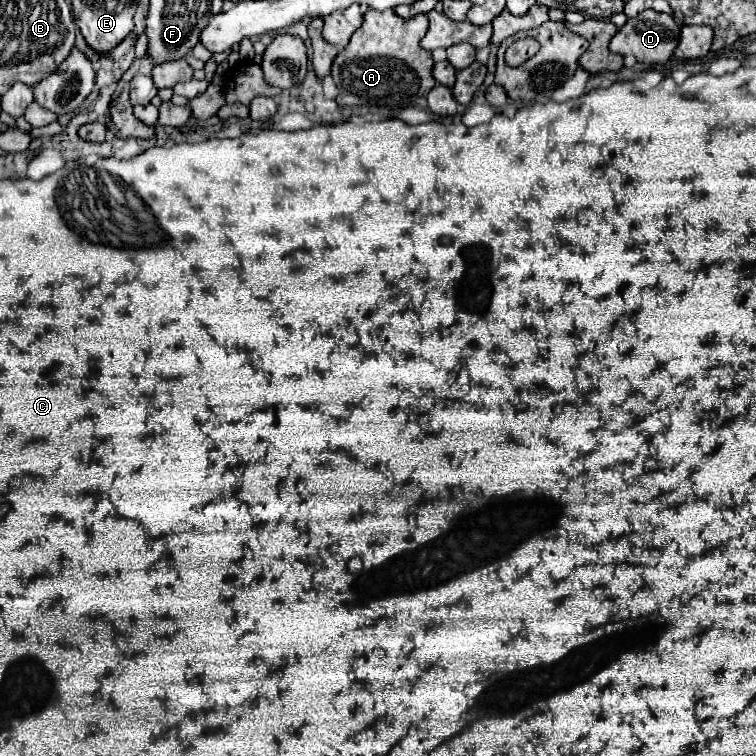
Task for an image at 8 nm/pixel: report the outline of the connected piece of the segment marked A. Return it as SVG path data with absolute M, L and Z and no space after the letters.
M369 8L363 16L363 24L361 28L351 36L351 42L345 46L343 52L339 52L333 60L333 68L331 68L331 76L339 88L339 96L337 102L341 106L355 106L355 104L377 104L377 106L413 106L417 102L417 98L425 96L433 86L435 86L435 78L431 74L433 70L433 58L429 50L423 50L419 46L421 38L425 36L429 26L429 20L425 14L415 16L415 18L401 18L397 16L393 10L387 12L377 12L373 8Z

